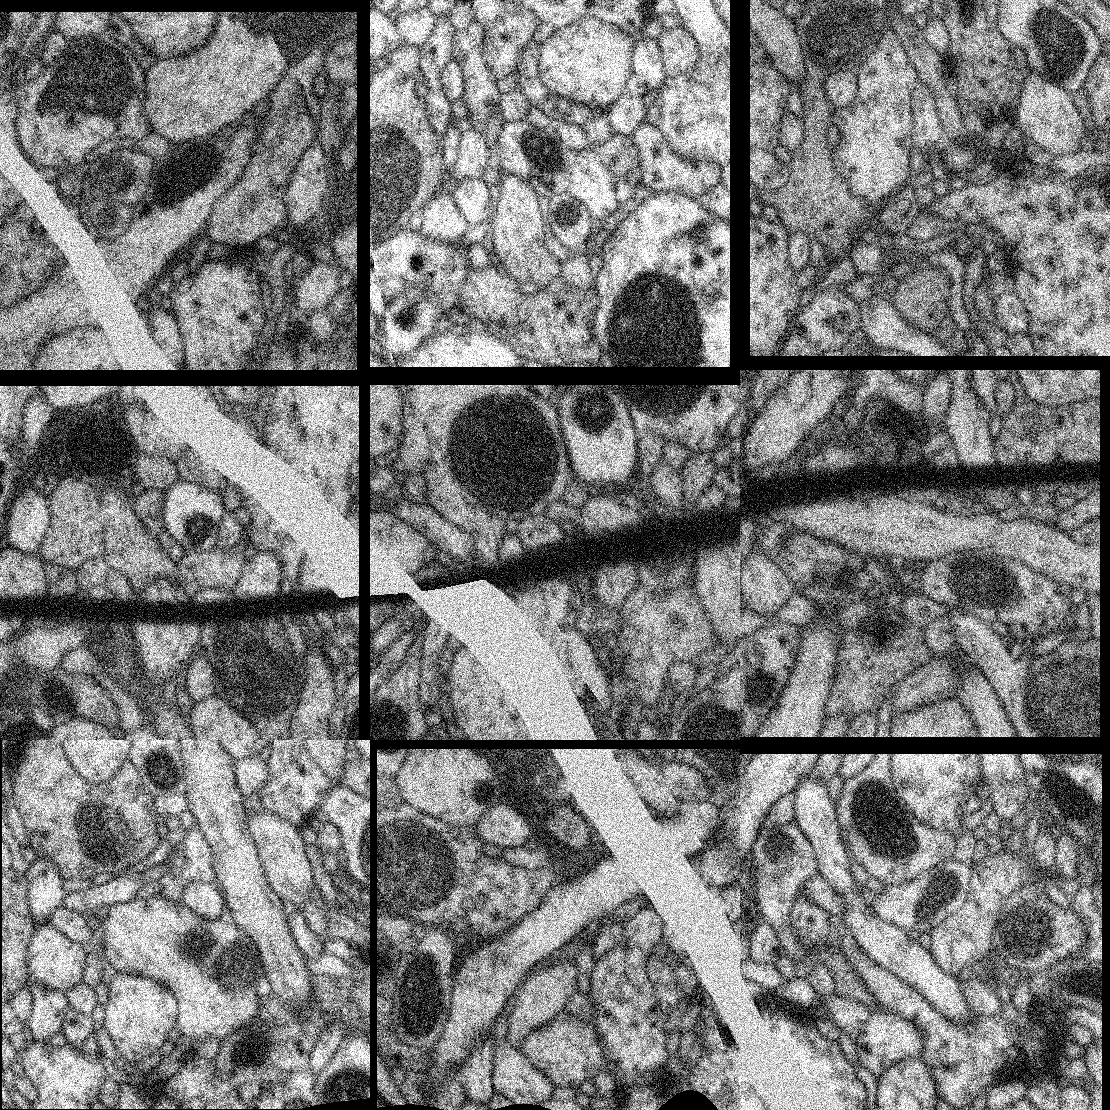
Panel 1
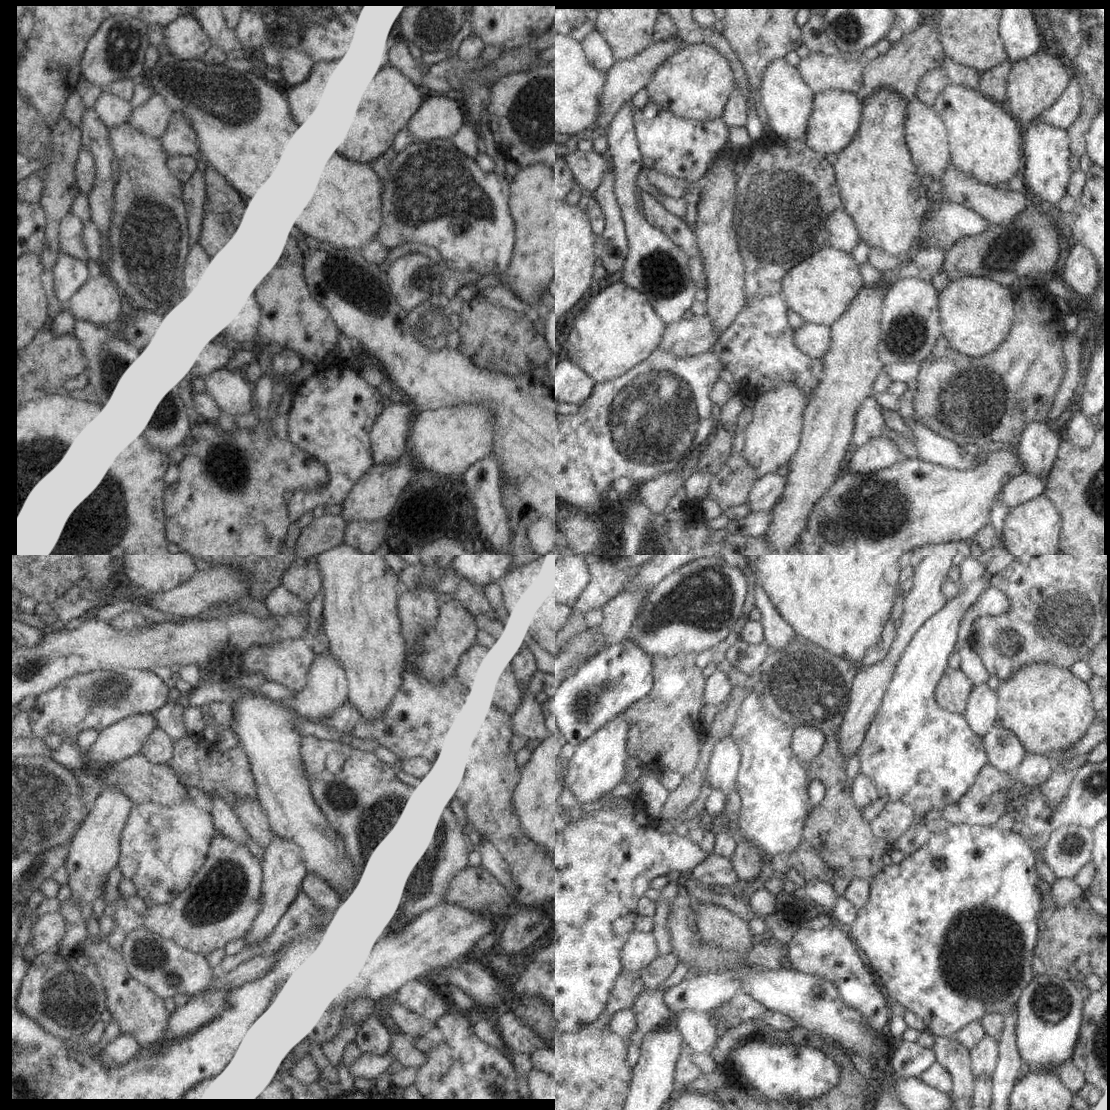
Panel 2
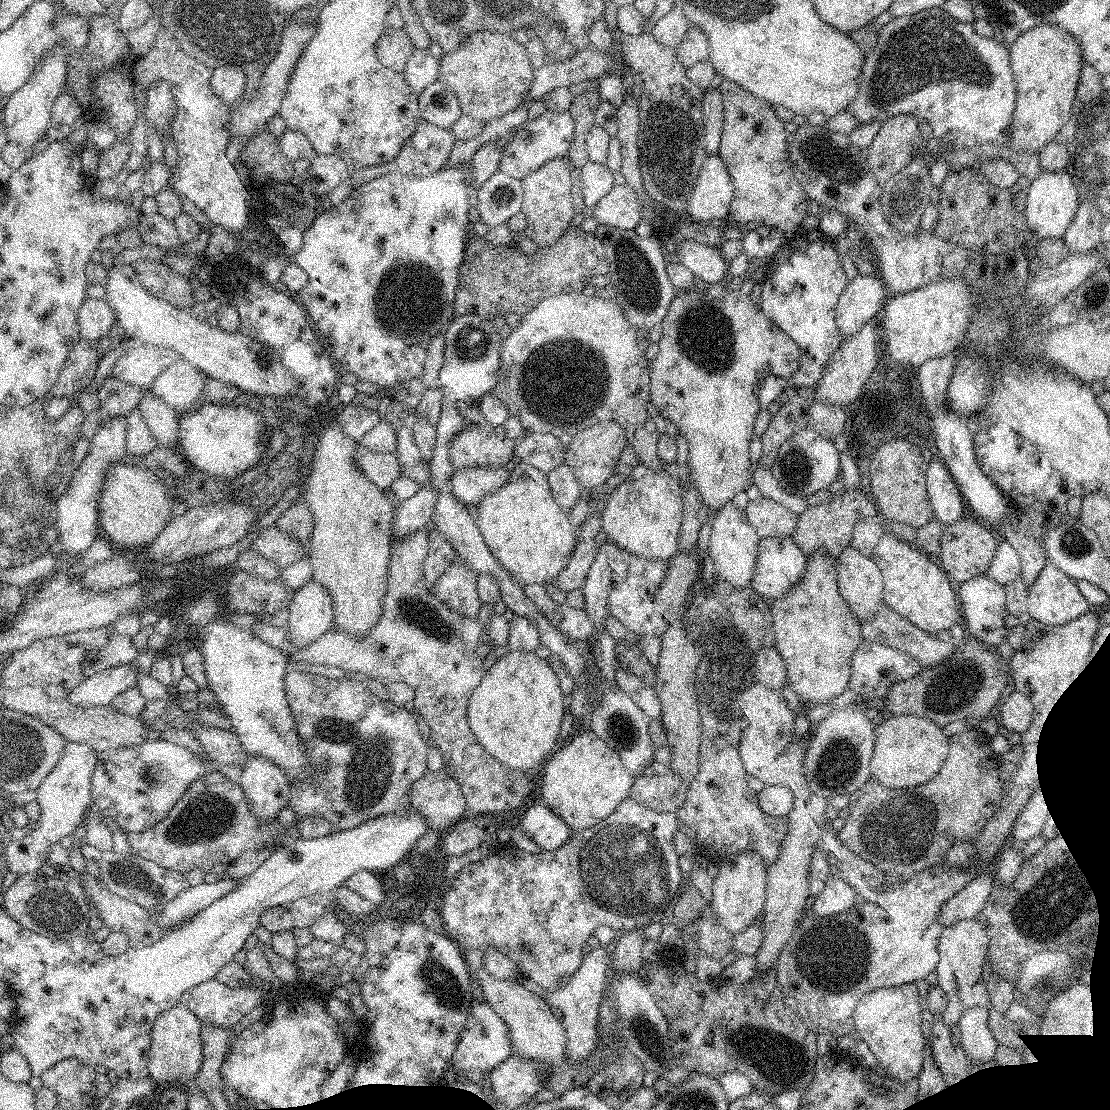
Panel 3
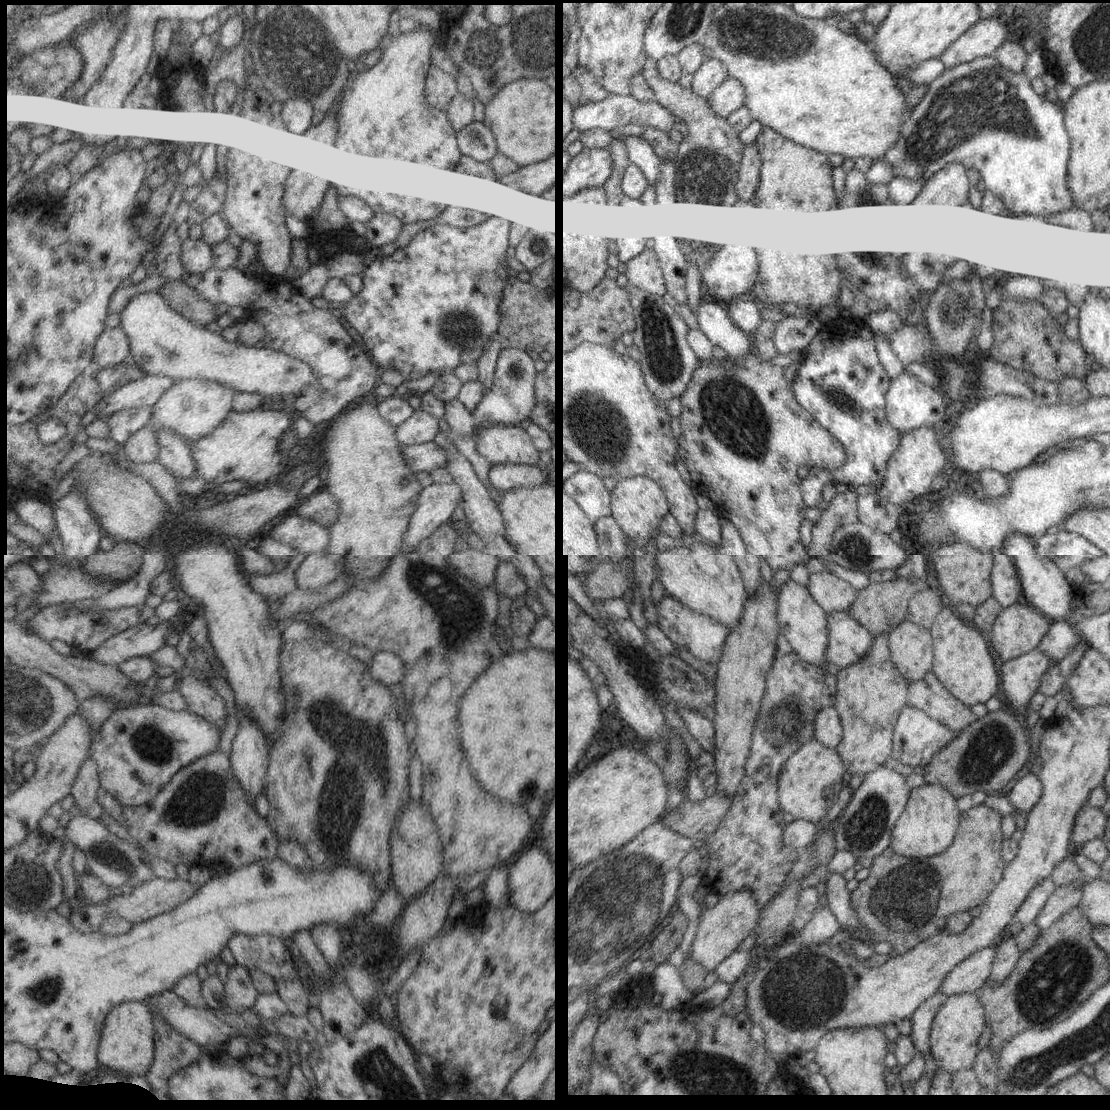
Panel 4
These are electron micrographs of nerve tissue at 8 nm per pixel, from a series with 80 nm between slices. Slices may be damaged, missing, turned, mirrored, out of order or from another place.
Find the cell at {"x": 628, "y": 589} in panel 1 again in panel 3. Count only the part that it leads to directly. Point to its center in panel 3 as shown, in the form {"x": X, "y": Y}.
{"x": 457, "y": 587}

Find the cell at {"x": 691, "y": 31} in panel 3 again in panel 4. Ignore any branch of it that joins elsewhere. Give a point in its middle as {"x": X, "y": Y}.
{"x": 727, "y": 97}

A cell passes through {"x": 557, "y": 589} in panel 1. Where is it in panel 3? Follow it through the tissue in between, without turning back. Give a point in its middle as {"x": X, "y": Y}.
{"x": 522, "y": 635}

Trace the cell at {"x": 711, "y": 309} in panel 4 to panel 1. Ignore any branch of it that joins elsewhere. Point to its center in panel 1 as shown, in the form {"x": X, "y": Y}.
{"x": 314, "y": 291}

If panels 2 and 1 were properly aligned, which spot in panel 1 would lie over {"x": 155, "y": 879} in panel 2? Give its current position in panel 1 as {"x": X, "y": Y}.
{"x": 941, "y": 800}

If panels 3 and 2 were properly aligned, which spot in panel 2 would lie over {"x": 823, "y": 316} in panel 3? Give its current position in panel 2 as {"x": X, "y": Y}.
{"x": 355, "y": 435}

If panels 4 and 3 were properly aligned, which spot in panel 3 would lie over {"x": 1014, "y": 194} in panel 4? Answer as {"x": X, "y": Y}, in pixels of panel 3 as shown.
{"x": 960, "y": 136}

